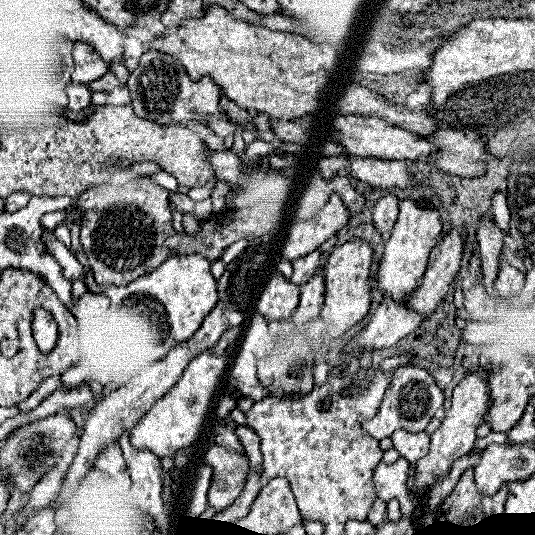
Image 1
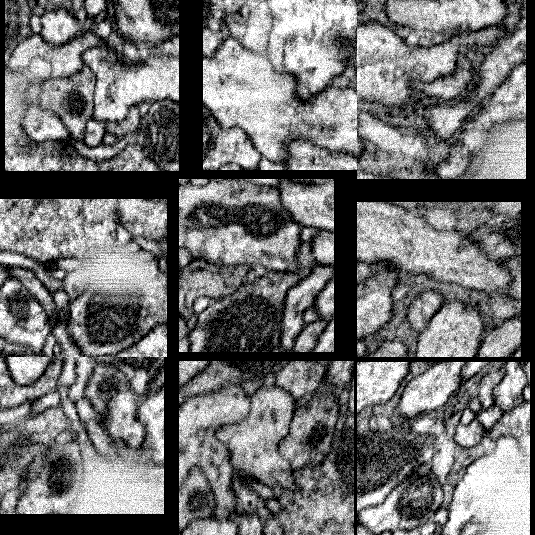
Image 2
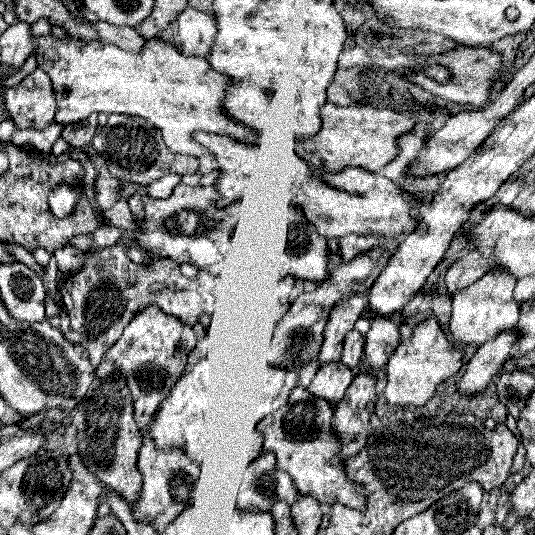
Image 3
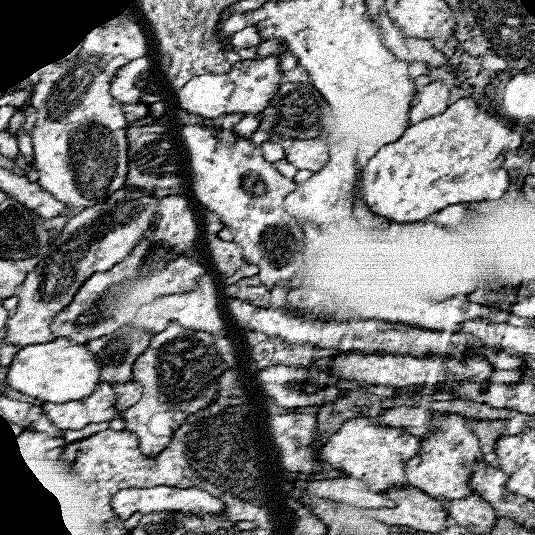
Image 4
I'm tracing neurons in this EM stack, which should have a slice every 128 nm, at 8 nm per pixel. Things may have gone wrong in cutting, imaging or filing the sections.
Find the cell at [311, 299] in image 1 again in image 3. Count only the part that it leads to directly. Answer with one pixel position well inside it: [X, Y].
[384, 336]

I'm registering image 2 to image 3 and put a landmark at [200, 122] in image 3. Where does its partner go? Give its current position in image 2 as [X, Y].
[254, 118]

